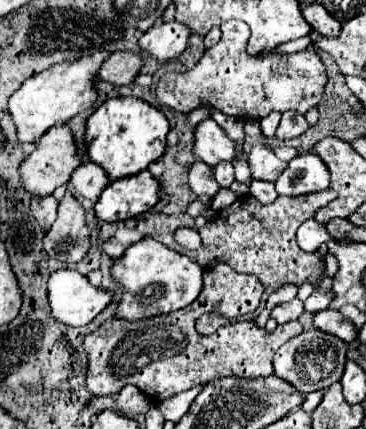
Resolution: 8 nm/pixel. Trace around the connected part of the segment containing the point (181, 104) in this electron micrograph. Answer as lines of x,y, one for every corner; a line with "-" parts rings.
242,21
220,25
222,39
204,51
202,59
186,73
166,73
156,87
156,97
164,106
188,113
202,103
244,121
260,121
272,111
306,113
322,99
326,71
314,49
298,53
276,53
252,57
246,53
248,27

